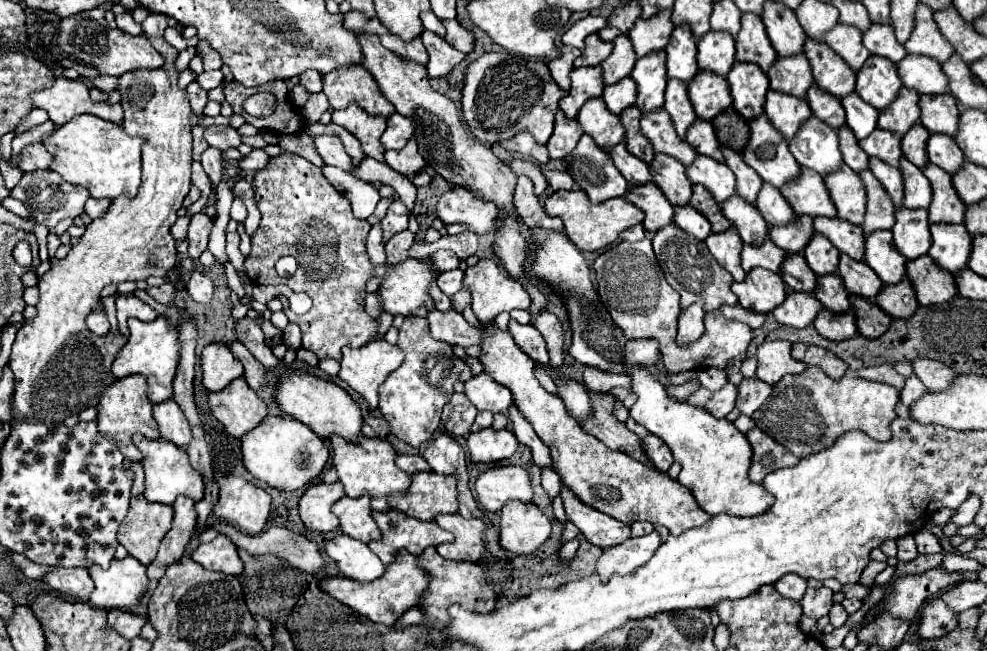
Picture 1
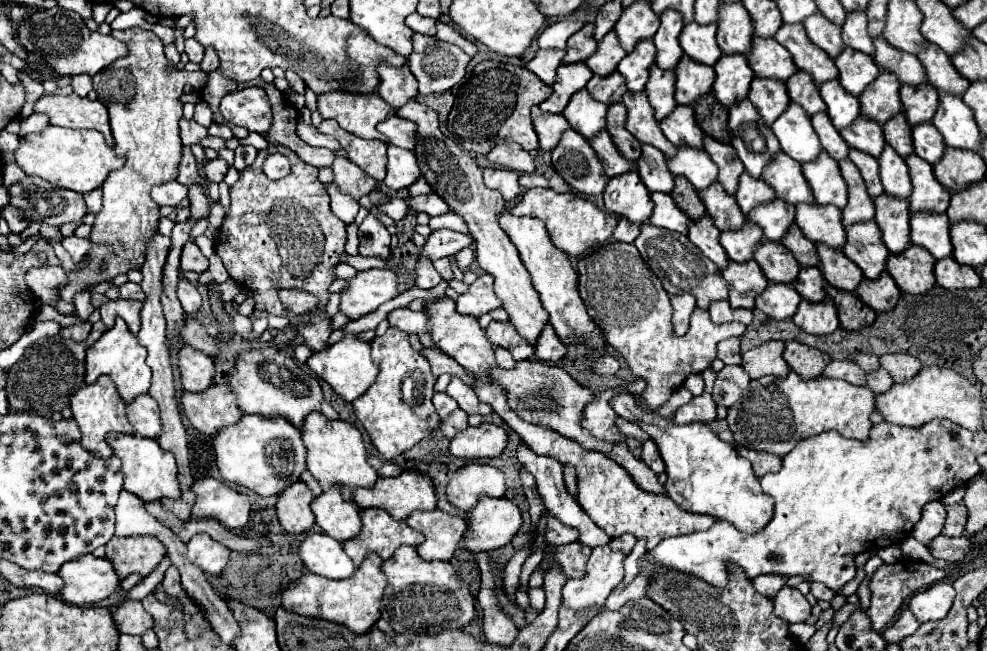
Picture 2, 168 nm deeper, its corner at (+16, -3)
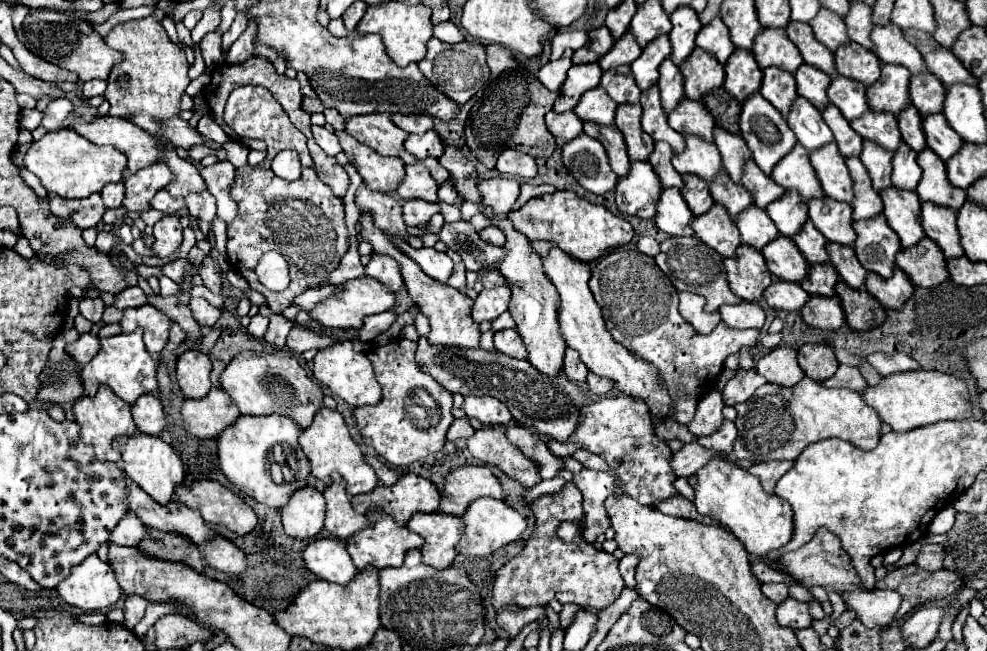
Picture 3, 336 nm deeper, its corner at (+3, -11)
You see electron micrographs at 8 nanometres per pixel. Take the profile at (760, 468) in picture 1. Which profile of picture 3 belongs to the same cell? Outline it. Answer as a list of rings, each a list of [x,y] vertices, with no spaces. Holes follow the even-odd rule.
[[[761,462],[761,464],[753,464],[749,468],[751,474],[755,474],[763,486],[763,490],[767,494],[773,494],[777,480],[787,474],[791,470],[793,462]]]

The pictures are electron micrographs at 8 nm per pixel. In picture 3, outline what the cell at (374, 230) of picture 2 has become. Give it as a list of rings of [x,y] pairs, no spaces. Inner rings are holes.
[[[373,254],[371,262],[365,266],[365,274],[379,280],[381,284],[385,284],[391,292],[397,292],[403,284],[403,278],[399,272],[399,262],[395,262],[391,256]]]

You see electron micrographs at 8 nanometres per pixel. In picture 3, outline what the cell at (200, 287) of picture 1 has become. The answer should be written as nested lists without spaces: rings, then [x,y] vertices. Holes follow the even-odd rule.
[[[191,298],[189,308],[193,312],[193,318],[201,326],[207,326],[207,328],[213,328],[215,322],[219,320],[219,316],[221,316],[221,312],[217,308],[213,308],[205,298]]]

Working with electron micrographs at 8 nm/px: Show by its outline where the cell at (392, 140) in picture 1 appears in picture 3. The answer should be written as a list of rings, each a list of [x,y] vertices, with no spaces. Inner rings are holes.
[[[429,130],[425,132],[423,136],[417,136],[417,134],[409,134],[407,142],[405,142],[405,148],[407,152],[411,152],[415,158],[423,160],[427,156],[433,156],[433,158],[439,158],[445,150],[445,144],[441,140],[441,136],[435,132],[435,130]]]

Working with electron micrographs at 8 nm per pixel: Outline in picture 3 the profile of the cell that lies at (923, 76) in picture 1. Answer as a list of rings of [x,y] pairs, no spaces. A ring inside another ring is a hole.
[[[893,22],[885,26],[873,26],[871,40],[875,44],[875,54],[885,64],[901,64],[911,74],[925,72],[925,62],[915,46],[911,46],[903,34],[901,28],[897,28]]]

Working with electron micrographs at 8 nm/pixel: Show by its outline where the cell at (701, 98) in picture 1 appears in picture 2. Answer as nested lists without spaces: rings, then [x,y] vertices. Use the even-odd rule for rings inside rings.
[[[682,56],[674,72],[676,72],[676,102],[682,106],[694,104],[696,100],[700,100],[700,96],[712,90],[714,84],[712,66],[698,64],[688,56]]]

